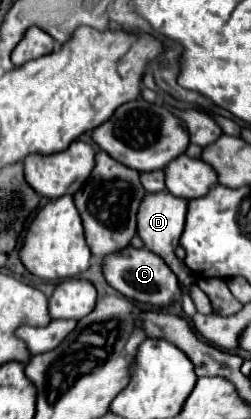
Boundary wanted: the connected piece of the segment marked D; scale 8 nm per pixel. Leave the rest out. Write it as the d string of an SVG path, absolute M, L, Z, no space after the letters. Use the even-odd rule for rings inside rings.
M158 192L158 194L148 194L142 198L142 204L138 208L138 236L144 242L144 248L148 248L150 252L154 252L156 256L160 256L168 268L178 276L178 280L188 288L194 282L192 272L184 266L184 262L180 262L174 256L174 248L178 246L178 240L182 236L184 230L184 220L186 220L186 208L188 202L182 198L172 196L170 192Z

